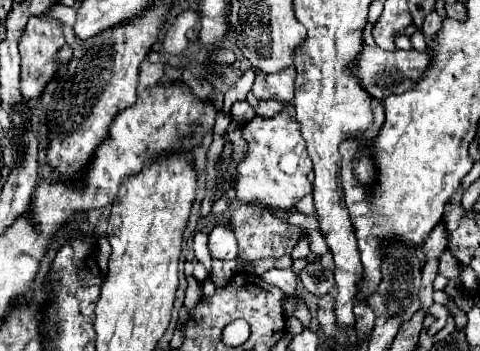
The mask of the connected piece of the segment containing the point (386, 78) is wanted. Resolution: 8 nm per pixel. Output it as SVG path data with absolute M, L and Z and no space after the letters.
M364 45L360 59L350 63L350 71L358 81L362 83L362 89L368 91L374 99L386 99L390 95L404 93L414 87L414 81L424 73L424 69L430 65L430 55L420 51L382 51L380 47L368 47Z

